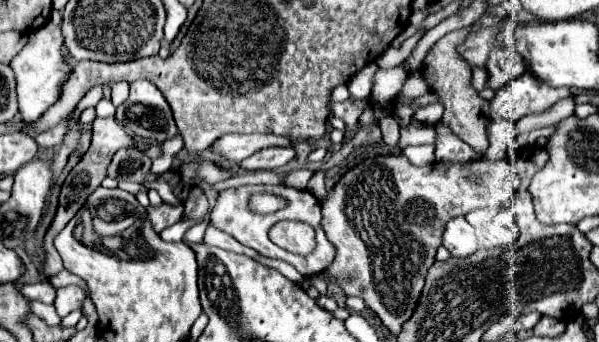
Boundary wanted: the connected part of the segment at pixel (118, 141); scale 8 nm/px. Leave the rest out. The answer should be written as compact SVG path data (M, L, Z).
M109 116L109 118L97 118L97 120L93 122L91 146L89 146L89 150L85 152L85 156L81 158L81 162L79 162L79 164L71 170L71 174L67 176L67 180L65 180L65 184L63 184L63 190L61 190L57 216L55 216L55 220L53 220L53 224L51 224L49 232L47 232L47 236L45 236L45 252L47 252L47 256L45 256L43 268L45 268L45 274L47 274L47 276L55 276L57 272L63 270L61 256L59 256L59 252L57 252L55 246L53 246L55 236L67 226L67 222L69 222L69 220L77 214L77 210L85 204L87 196L89 196L95 188L101 186L101 180L107 176L107 164L111 162L111 156L113 156L119 148L123 148L123 146L135 146L135 142L137 142L137 140L135 140L133 136L129 136L129 134L115 122L113 116Z

